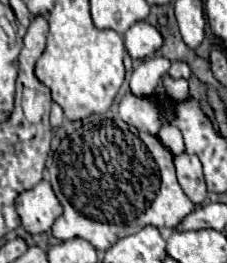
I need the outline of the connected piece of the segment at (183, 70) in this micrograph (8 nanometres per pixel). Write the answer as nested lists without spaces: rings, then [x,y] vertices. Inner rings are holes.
[[[173,61],[171,63],[171,69],[169,69],[169,75],[173,79],[181,79],[181,77],[189,77],[191,75],[191,69],[185,61]]]

